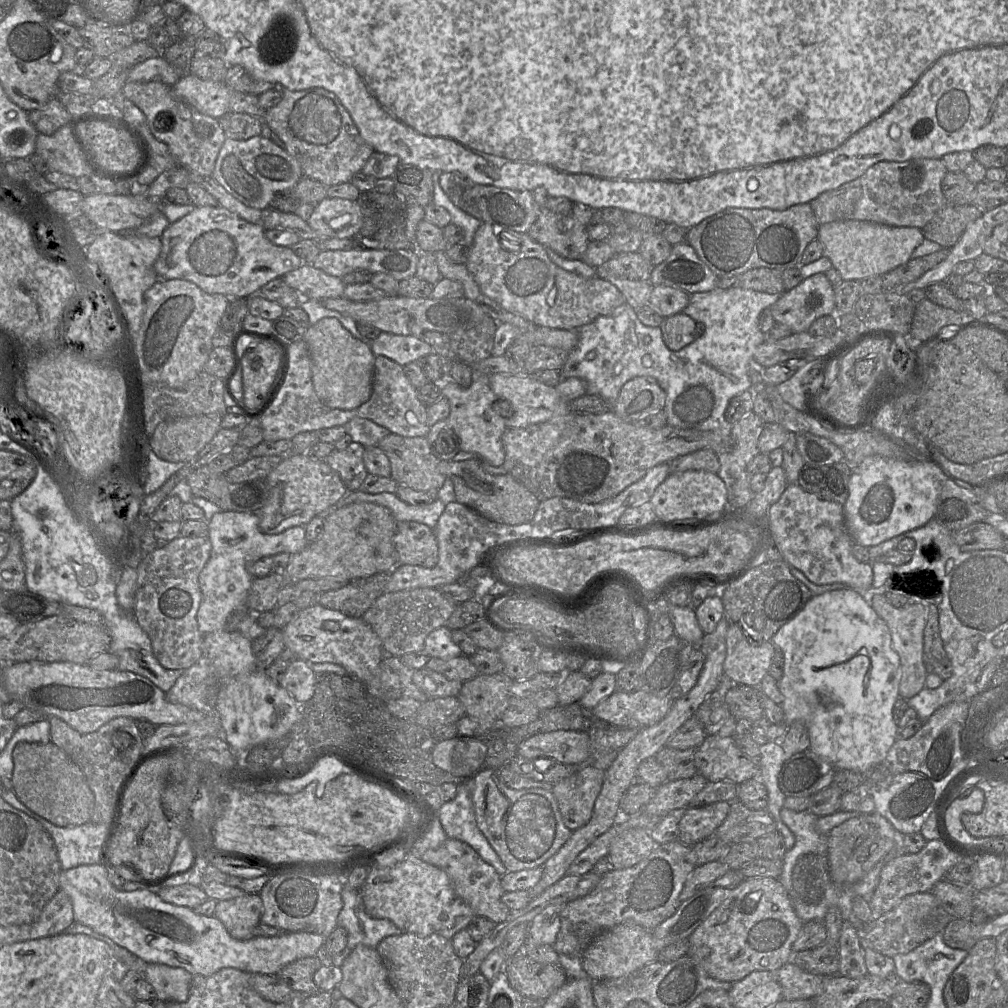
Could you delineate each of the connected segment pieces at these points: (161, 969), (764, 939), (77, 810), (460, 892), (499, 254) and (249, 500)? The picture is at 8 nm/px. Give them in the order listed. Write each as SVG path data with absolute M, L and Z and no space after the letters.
M147 963L142 978L152 985L157 999L163 1002L186 1002L193 975L183 968Z
M771 877L744 878L690 935L687 954L709 976L719 981L734 983L753 971L774 973L790 961L792 943L797 938L802 924L802 921L796 916L783 886L777 879Z
M21 742L12 756L13 791L29 809L59 827L76 827L91 821L94 794L81 769L62 749L52 742Z
M448 838L439 848L424 852L420 859L446 872L455 896L464 900L476 916L487 917L498 924L512 912L501 900L501 896L505 892L501 886L502 876L468 844Z
M482 223L467 250L466 267L482 293L505 310L520 315L538 327L576 330L599 316L611 315L625 303L619 290L598 276L583 277L551 261L547 249L529 236L508 228Z
M207 465L194 469L186 477L186 480L194 496L213 502L222 511L257 513L264 506L268 498L266 478L256 478L245 482L233 483L226 478L225 474L213 473Z

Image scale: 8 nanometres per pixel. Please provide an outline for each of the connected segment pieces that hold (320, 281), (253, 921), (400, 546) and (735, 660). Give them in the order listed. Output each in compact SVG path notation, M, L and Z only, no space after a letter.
M304 263L285 273L281 278L302 298L309 299L342 297L345 286L339 277L327 275L312 265Z
M248 894L229 900L217 901L214 916L236 940L248 940L260 923L263 902L259 894Z
M397 521L391 539L397 564L433 567L438 547L433 530L415 521Z
M730 623L723 674L734 684L759 687L769 671L774 654L775 646L771 641L754 646L746 639L738 623Z

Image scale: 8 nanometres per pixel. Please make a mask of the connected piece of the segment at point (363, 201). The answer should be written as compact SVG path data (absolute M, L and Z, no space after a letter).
M360 191L355 200L359 207L362 225L352 237L355 249L366 250L404 250L410 249L410 241L406 235L406 205L394 193L377 191Z

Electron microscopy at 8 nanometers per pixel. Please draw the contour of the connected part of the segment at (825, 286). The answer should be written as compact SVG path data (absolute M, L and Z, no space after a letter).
M816 273L803 279L791 290L784 291L770 308L777 324L787 326L791 332L804 332L817 318L835 314L834 287L824 273Z

